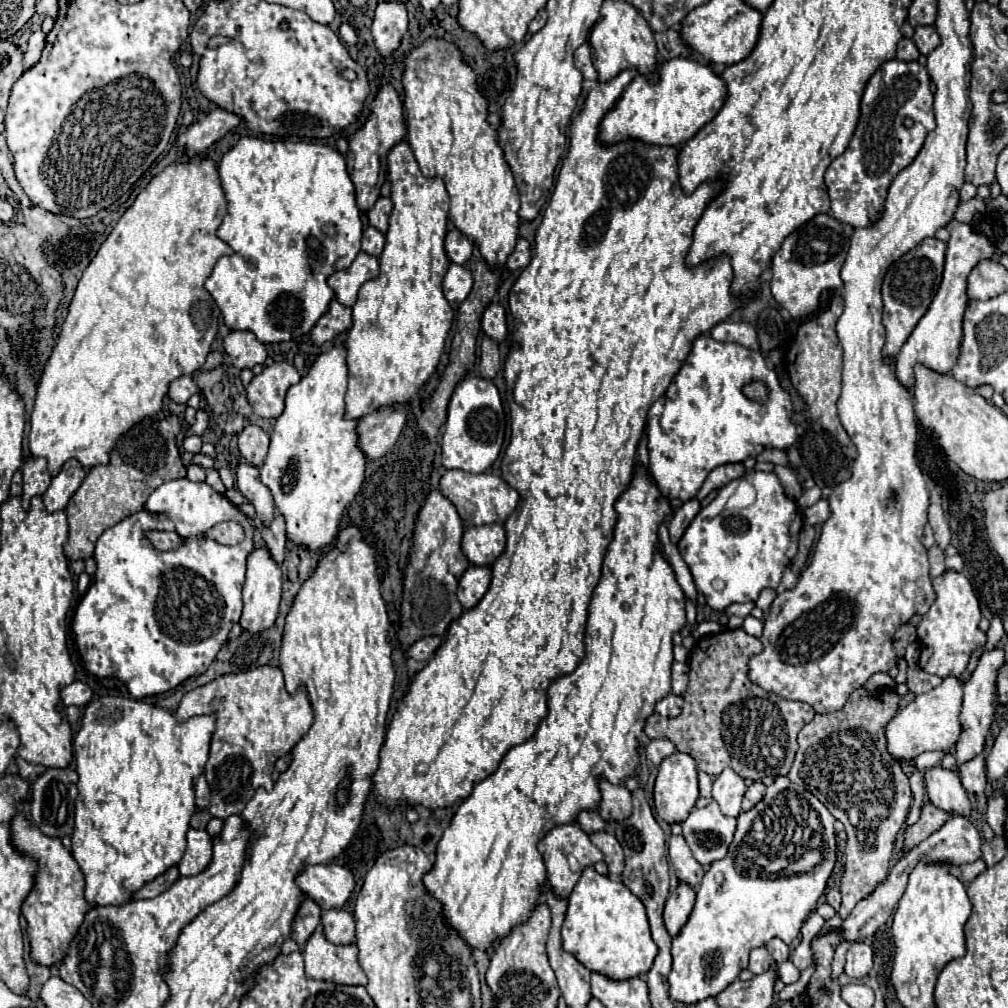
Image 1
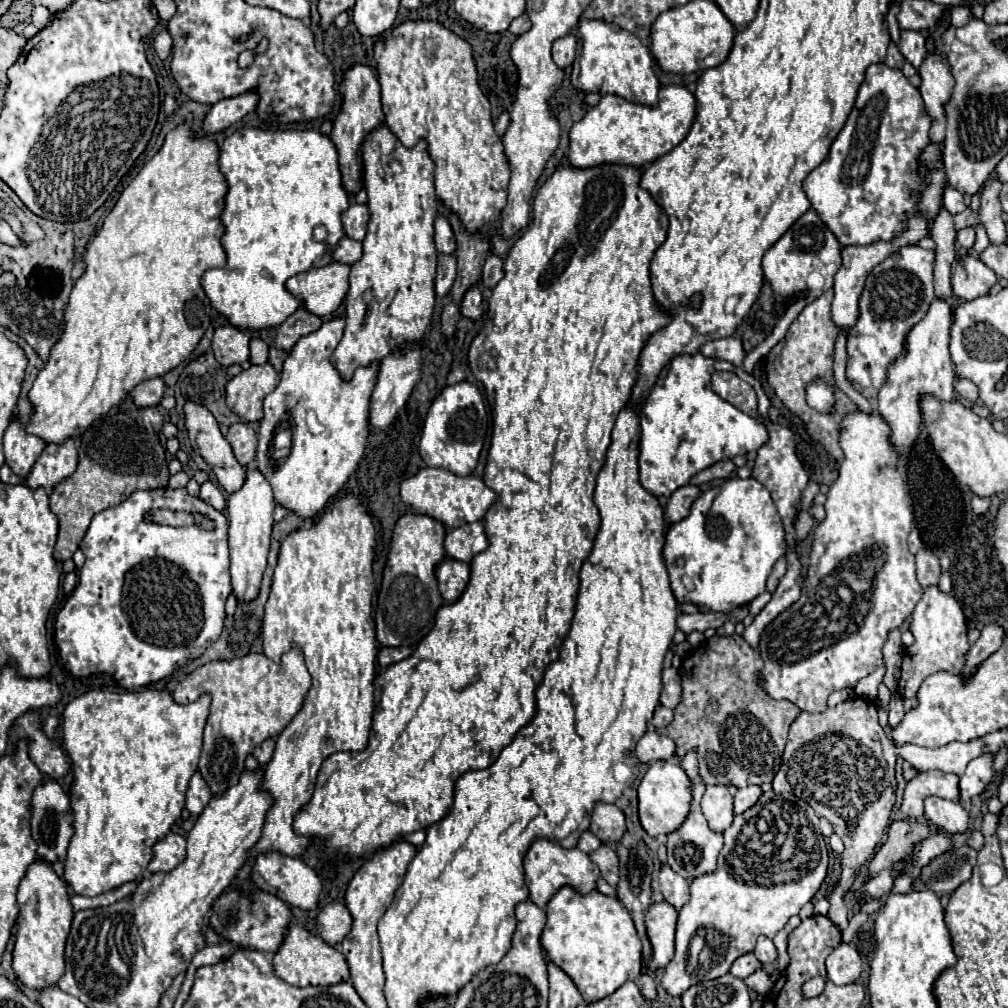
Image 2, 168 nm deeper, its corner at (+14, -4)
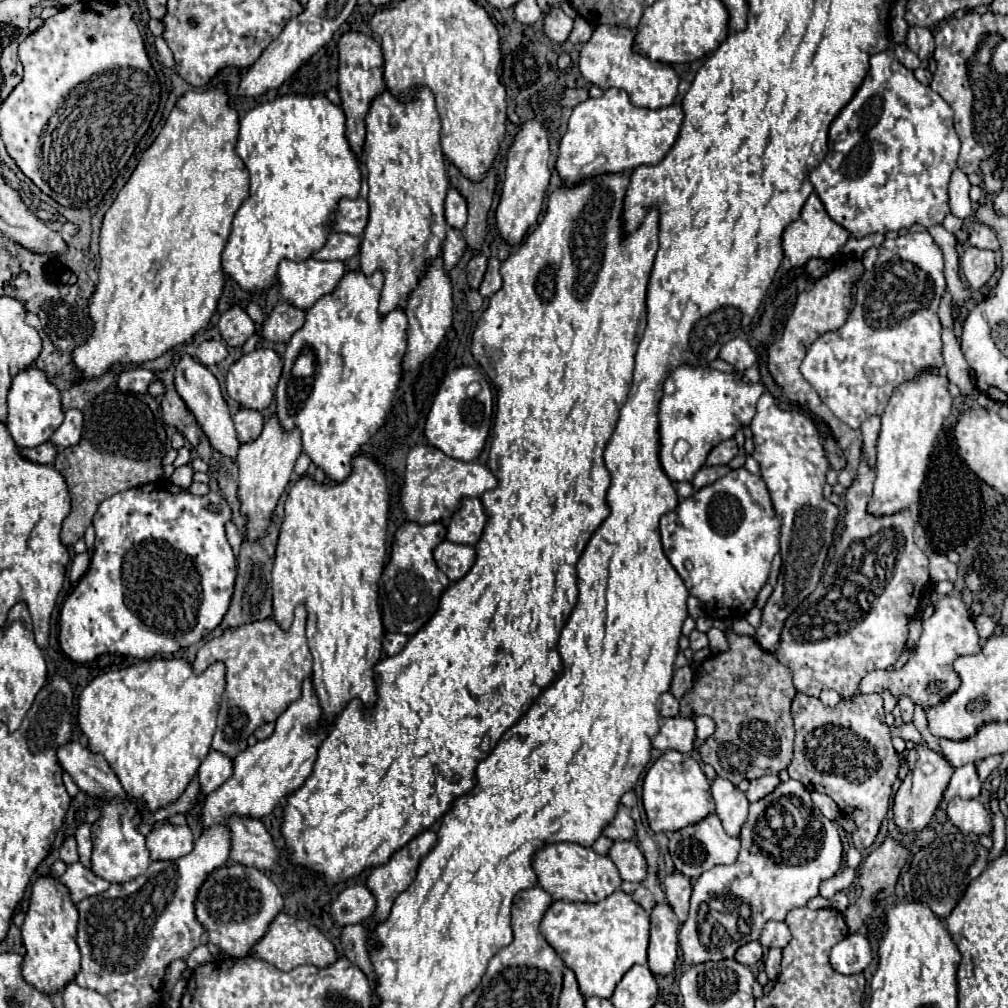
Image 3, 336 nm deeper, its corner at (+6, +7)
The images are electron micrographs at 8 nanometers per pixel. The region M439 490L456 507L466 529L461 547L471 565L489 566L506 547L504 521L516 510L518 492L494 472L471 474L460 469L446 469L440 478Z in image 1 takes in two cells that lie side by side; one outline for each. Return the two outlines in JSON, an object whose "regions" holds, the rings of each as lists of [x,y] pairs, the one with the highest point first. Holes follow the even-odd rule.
{"regions":[[[[446,469],[440,478],[439,490],[456,507],[465,527],[485,524],[504,524],[504,521],[516,510],[520,496],[518,492],[494,472],[471,474],[460,469]]],[[[485,524],[467,527],[461,547],[471,565],[489,566],[502,554],[506,547],[503,524]]]]}

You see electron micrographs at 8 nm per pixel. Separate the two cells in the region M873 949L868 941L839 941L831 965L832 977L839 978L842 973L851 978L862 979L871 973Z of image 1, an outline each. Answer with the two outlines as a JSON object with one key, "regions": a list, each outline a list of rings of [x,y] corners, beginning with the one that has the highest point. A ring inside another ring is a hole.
{"regions":[[[[843,940],[839,941],[836,951],[833,956],[833,962],[831,965],[832,977],[839,978],[842,973],[845,973],[846,953],[852,946],[853,941]]],[[[853,941],[846,953],[845,973],[851,978],[862,979],[871,973],[873,949],[868,941]]]]}

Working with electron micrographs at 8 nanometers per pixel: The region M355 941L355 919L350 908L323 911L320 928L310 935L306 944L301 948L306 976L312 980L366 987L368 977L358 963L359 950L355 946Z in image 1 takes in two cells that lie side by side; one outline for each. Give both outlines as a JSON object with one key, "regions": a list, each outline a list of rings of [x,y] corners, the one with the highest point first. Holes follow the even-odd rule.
{"regions":[[[[348,907],[323,911],[320,928],[333,944],[355,944],[355,919]]],[[[318,928],[301,948],[301,954],[308,978],[366,987],[368,977],[358,963],[359,950],[355,944],[333,944]]]]}

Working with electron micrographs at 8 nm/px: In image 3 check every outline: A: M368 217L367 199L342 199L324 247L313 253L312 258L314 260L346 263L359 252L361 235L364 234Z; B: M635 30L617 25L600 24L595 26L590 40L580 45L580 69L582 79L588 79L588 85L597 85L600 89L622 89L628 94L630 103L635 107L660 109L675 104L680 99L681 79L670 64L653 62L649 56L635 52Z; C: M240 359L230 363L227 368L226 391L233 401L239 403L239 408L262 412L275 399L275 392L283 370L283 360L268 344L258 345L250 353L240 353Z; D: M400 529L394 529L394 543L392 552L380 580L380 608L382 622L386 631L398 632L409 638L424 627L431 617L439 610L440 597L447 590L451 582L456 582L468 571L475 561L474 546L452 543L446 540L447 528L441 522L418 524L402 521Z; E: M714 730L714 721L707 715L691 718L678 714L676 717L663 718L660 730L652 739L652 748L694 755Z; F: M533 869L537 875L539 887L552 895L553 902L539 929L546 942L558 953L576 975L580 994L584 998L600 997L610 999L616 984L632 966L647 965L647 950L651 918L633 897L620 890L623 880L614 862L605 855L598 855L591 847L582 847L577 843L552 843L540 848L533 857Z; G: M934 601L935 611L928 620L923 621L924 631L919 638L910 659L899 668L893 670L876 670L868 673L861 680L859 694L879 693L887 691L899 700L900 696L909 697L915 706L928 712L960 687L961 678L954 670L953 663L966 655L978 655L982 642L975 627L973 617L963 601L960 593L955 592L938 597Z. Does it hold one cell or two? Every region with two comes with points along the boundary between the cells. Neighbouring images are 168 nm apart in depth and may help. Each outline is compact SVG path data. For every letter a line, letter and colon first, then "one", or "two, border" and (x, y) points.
A: two, border (331, 232), (346, 232), (360, 237)
B: one
C: one
D: two, border (445, 540), (434, 549), (432, 554), (437, 566), (450, 582)
E: two, border (694, 718), (696, 736), (694, 748), (696, 750)
F: two, border (618, 889), (596, 902), (553, 900)
G: one

